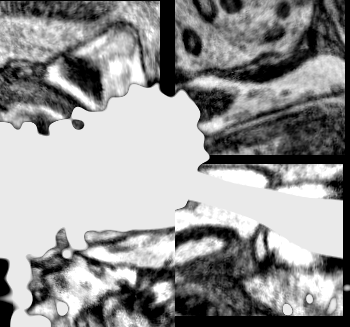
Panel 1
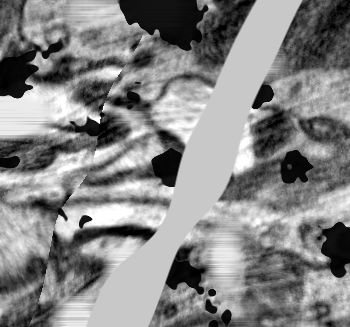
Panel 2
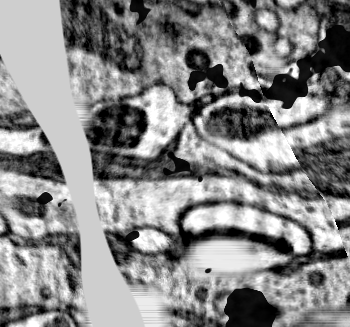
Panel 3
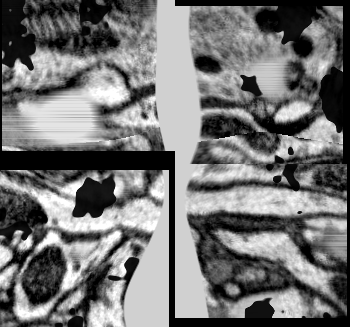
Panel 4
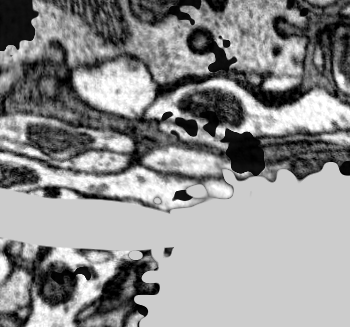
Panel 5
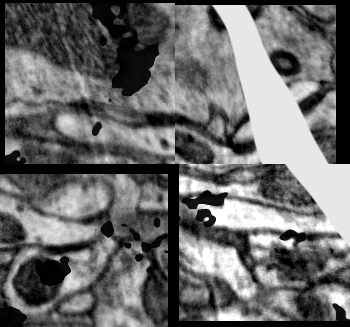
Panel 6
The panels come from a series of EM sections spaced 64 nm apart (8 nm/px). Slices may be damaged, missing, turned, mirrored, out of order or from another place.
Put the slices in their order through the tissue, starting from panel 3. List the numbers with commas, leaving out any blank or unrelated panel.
3, 2, 1, 5, 4, 6

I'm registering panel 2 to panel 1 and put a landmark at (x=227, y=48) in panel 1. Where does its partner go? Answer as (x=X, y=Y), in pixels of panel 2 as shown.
(x=101, y=38)

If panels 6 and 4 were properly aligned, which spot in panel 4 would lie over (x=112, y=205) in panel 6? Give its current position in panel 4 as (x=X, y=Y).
(x=129, y=193)

